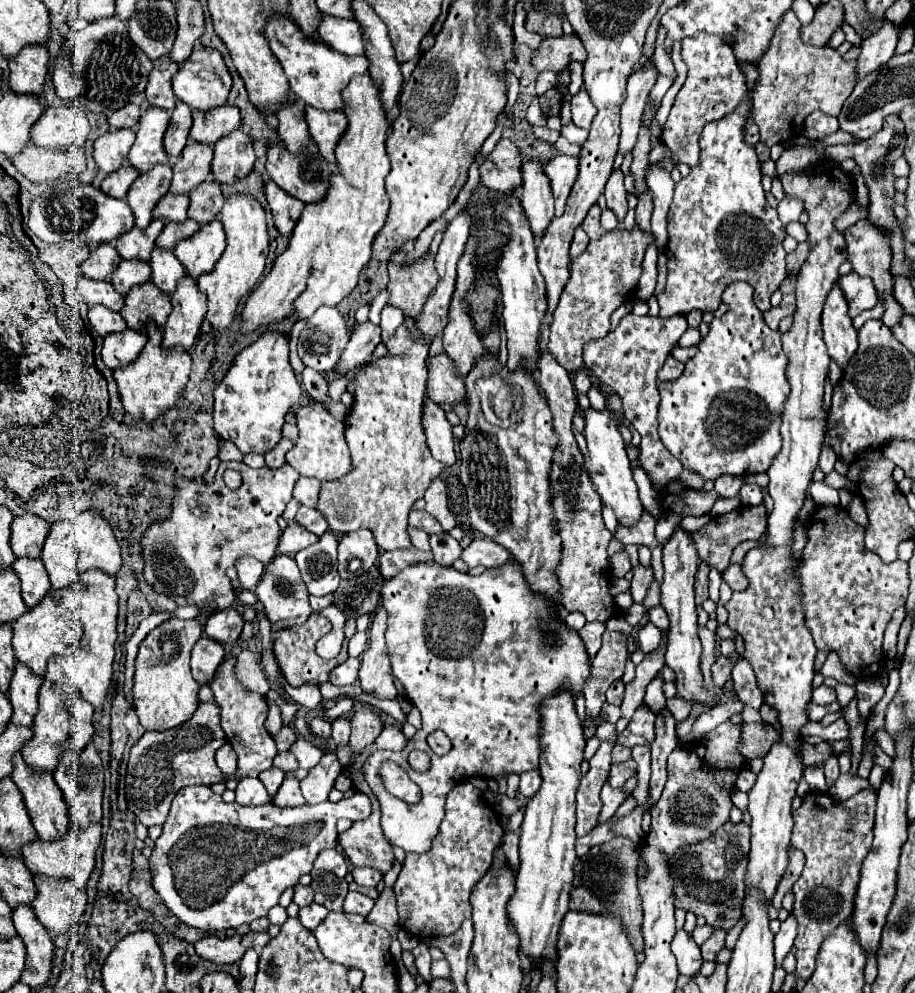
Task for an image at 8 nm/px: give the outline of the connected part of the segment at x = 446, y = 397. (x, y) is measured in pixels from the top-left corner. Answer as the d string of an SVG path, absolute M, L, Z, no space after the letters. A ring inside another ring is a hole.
M440 353L428 361L428 397L434 403L464 403L464 379L456 373L452 361Z

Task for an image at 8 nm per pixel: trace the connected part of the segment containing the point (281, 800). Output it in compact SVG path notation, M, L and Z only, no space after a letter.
M286 777L278 789L278 793L272 797L272 803L278 807L294 807L305 803L300 793L300 782L294 777Z

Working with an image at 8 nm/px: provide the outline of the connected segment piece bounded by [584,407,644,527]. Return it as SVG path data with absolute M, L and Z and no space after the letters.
M590 407L584 413L584 421L586 421L584 437L588 443L588 451L590 451L590 463L588 463L590 479L598 491L598 495L602 497L602 503L610 505L616 511L618 521L626 527L636 525L644 509L642 509L642 503L638 497L638 487L632 479L632 469L630 469L630 459L624 449L624 439L618 431L620 421L608 407L604 411L596 411Z

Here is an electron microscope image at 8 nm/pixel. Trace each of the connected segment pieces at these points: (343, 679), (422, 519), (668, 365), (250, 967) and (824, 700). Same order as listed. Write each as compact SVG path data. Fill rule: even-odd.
M348 657L344 663L340 663L332 673L330 673L330 683L344 687L344 685L354 685L358 681L358 667L360 661L356 657Z
M412 509L410 515L408 515L408 523L410 523L412 527L418 527L418 529L426 531L428 535L432 535L432 533L442 533L440 523L438 523L430 513L426 513L426 511L416 511L416 509Z
M668 357L664 367L658 371L658 379L660 381L674 381L674 379L678 379L682 375L682 371L684 371L684 363L676 361L674 357Z
M254 949L246 951L242 961L240 961L240 975L246 977L246 975L254 975L256 973L256 967L258 967L258 953Z
M820 685L820 687L814 689L814 693L812 693L812 701L818 703L818 705L828 705L828 703L836 701L836 693L834 693L834 689Z

